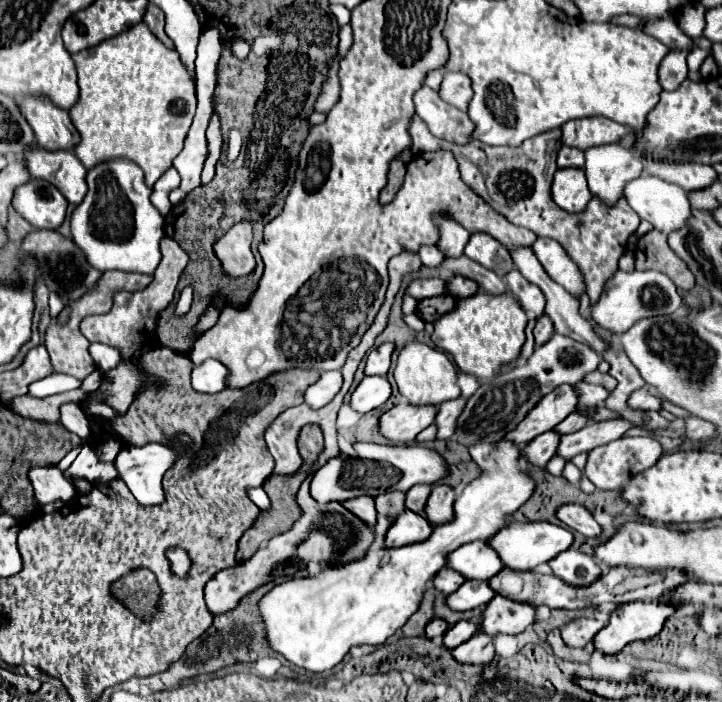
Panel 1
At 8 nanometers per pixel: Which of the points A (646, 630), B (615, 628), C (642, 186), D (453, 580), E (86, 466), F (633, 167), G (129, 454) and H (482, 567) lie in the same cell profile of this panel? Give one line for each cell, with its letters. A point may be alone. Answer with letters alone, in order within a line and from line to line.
A B
C
D
E
F
G
H

